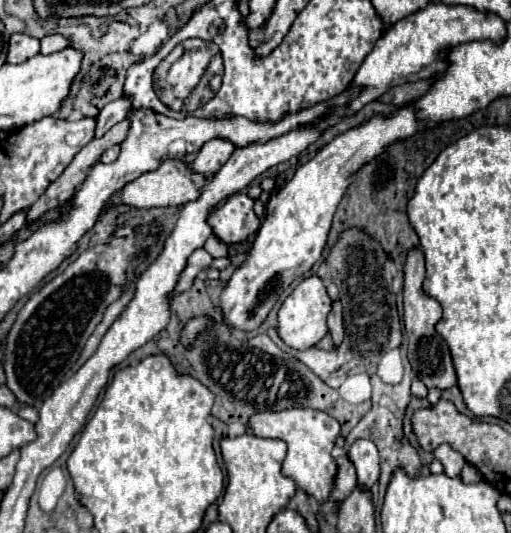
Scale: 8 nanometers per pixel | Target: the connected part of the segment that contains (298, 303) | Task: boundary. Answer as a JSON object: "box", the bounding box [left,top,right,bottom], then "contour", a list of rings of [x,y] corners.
{"box":[278,276,332,350],"contour":[[[318,276],[304,278],[278,310],[278,336],[284,340],[286,346],[294,350],[306,350],[316,346],[328,334],[326,316],[330,312],[330,306],[332,306],[332,300],[326,294],[324,282]]]}

